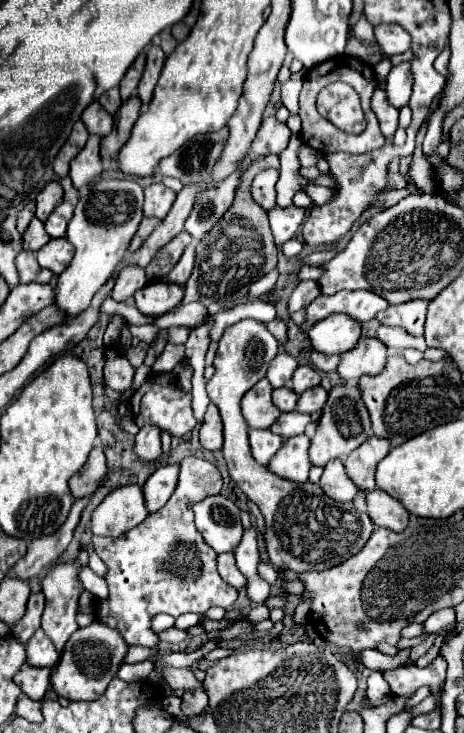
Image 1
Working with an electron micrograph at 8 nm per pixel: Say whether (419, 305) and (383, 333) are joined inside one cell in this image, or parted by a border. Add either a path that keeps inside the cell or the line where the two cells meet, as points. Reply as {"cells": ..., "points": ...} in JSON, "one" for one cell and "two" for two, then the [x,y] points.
{"cells":"two","points":[[382,325],[405,328],[405,331],[408,331],[409,335],[414,335],[417,337],[423,335]]}

